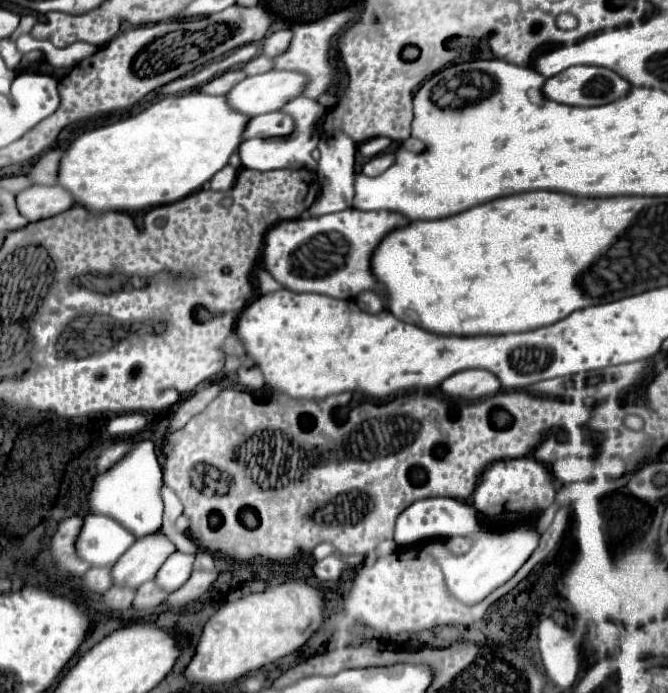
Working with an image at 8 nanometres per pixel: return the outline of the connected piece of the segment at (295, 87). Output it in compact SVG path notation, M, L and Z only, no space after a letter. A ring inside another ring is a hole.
M269 70L265 74L247 76L233 92L227 94L227 100L239 112L247 116L259 116L267 112L281 110L287 102L301 96L307 86L307 76L291 70Z

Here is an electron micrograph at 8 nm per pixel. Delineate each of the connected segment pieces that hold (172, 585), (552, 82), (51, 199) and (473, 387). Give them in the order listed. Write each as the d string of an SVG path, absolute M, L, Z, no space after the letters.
M175 552L173 556L169 556L169 560L161 566L161 572L157 572L155 582L165 588L167 592L175 592L179 590L191 576L193 572L193 562L195 556L191 554L183 554L183 552Z
M571 66L565 72L547 78L543 84L543 94L545 98L557 102L557 104L567 104L567 106L603 106L609 102L615 102L617 98L625 96L629 92L629 82L625 82L621 76L617 76L609 68L601 66Z
M31 186L17 194L17 208L29 222L57 216L73 204L73 196L59 186Z
M471 368L471 370L461 370L447 380L443 380L441 390L451 396L451 398L461 398L461 400L479 400L491 394L497 394L501 390L499 378L481 368Z

